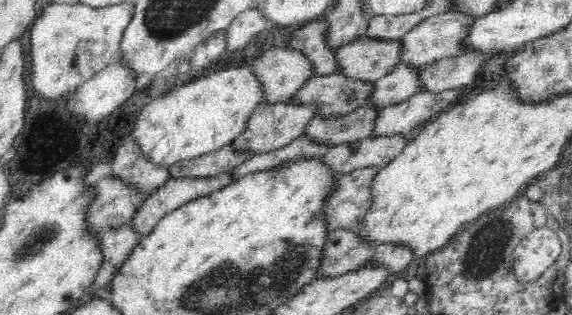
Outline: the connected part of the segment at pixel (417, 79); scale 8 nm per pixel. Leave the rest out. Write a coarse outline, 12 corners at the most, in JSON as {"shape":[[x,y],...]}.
{"shape":[[398,61],[375,80],[372,97],[385,107],[425,88],[422,66]]}

